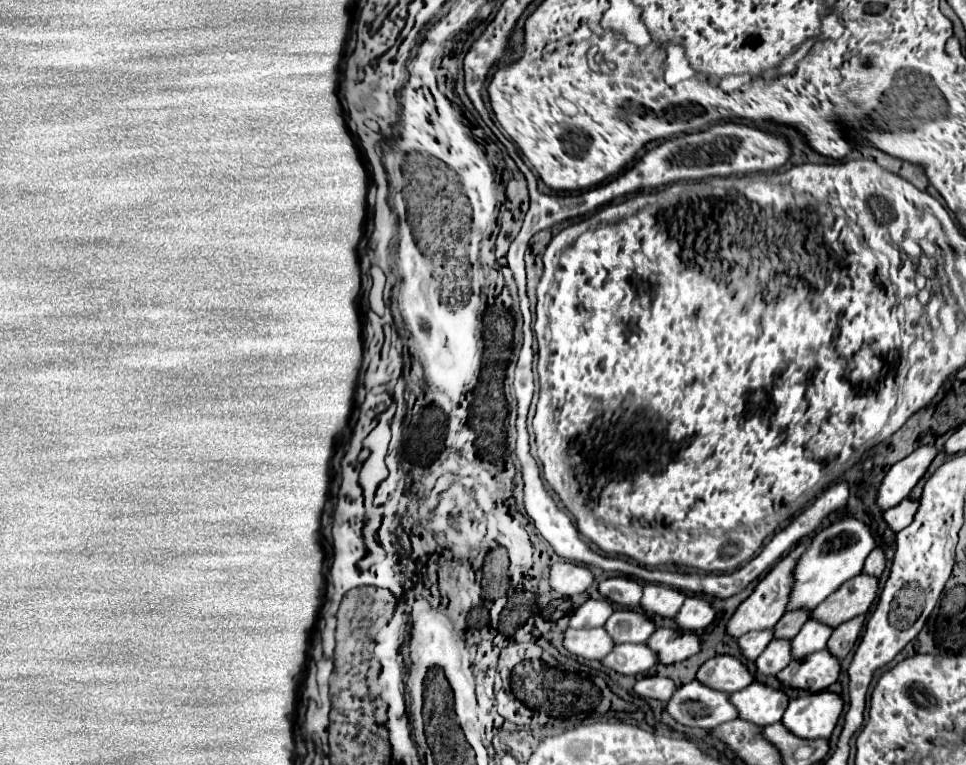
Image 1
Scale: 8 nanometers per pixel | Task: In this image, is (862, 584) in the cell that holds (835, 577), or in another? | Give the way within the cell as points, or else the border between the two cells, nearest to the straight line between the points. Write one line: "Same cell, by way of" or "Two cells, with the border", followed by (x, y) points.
Two cells, with the border (822, 602), (825, 602), (829, 595), (840, 590), (846, 582), (849, 582), (849, 579), (853, 579), (853, 577), (861, 573)

